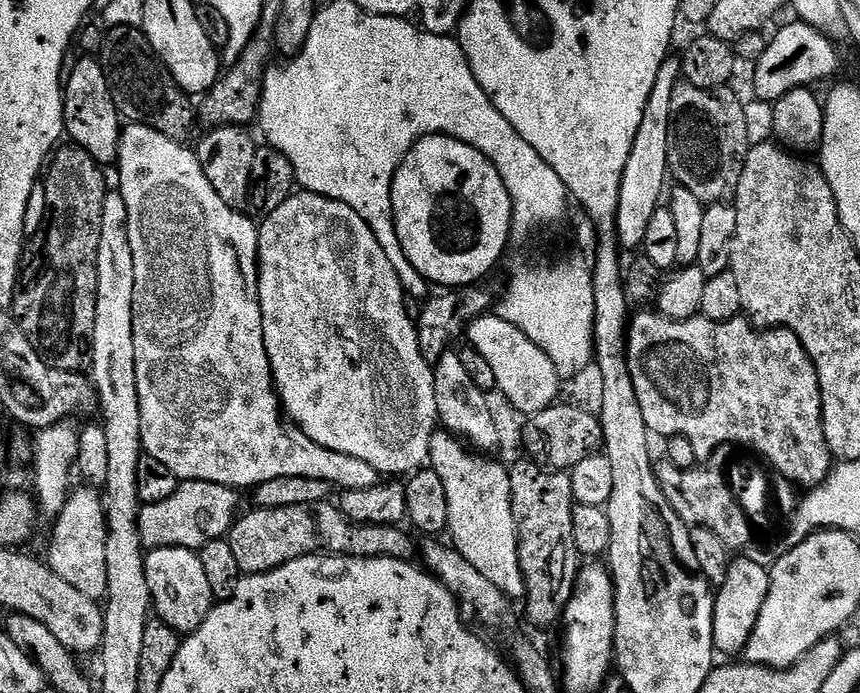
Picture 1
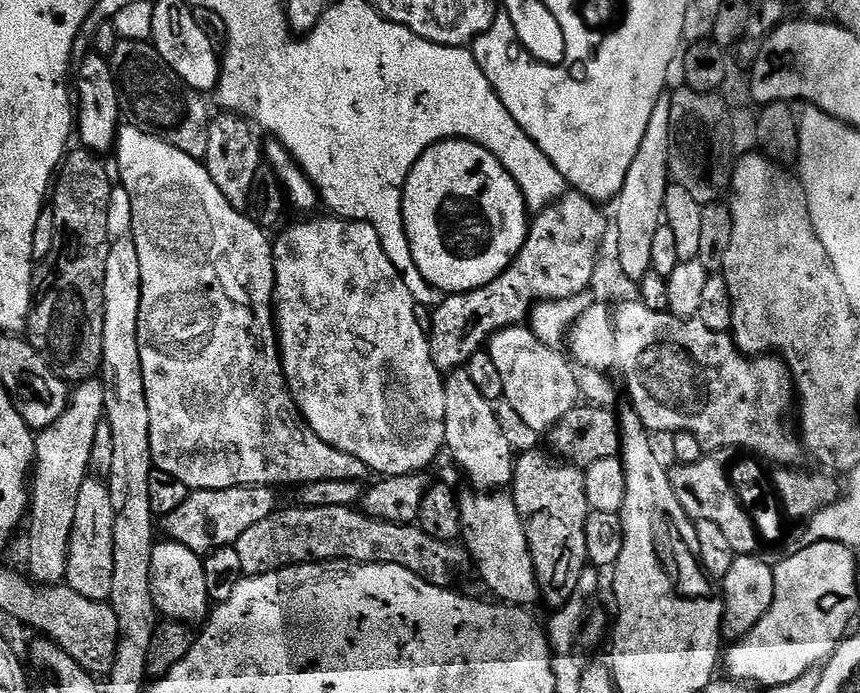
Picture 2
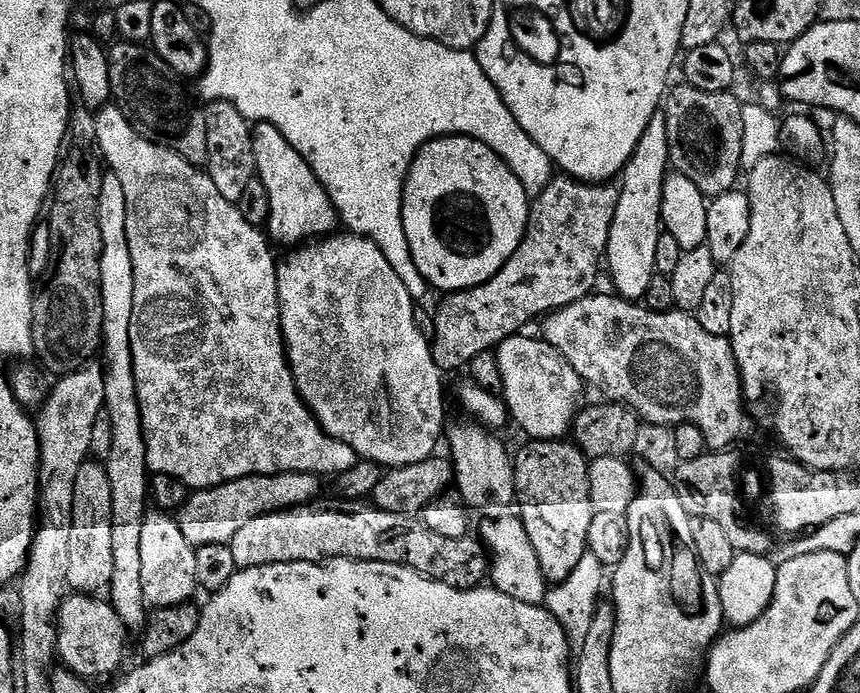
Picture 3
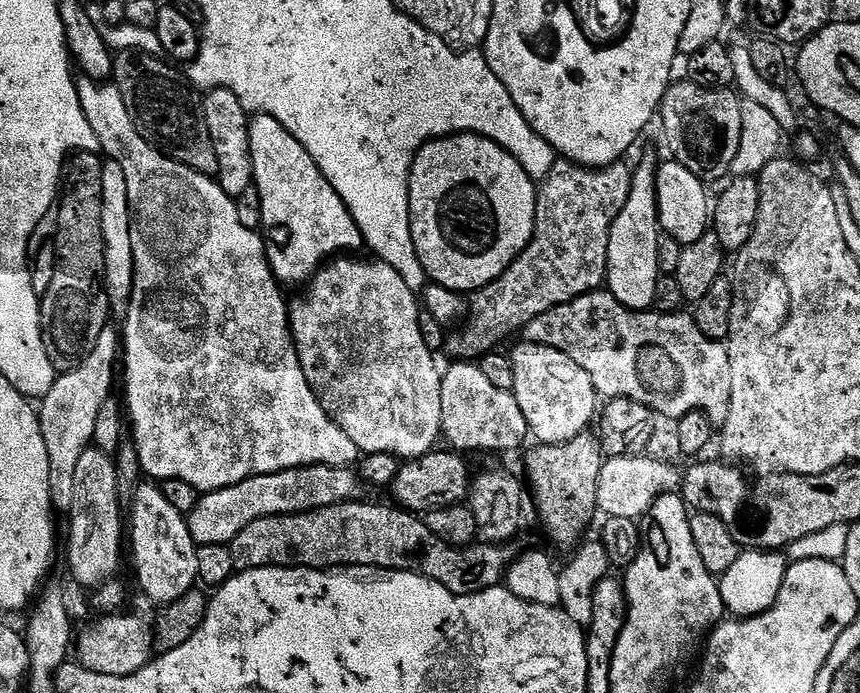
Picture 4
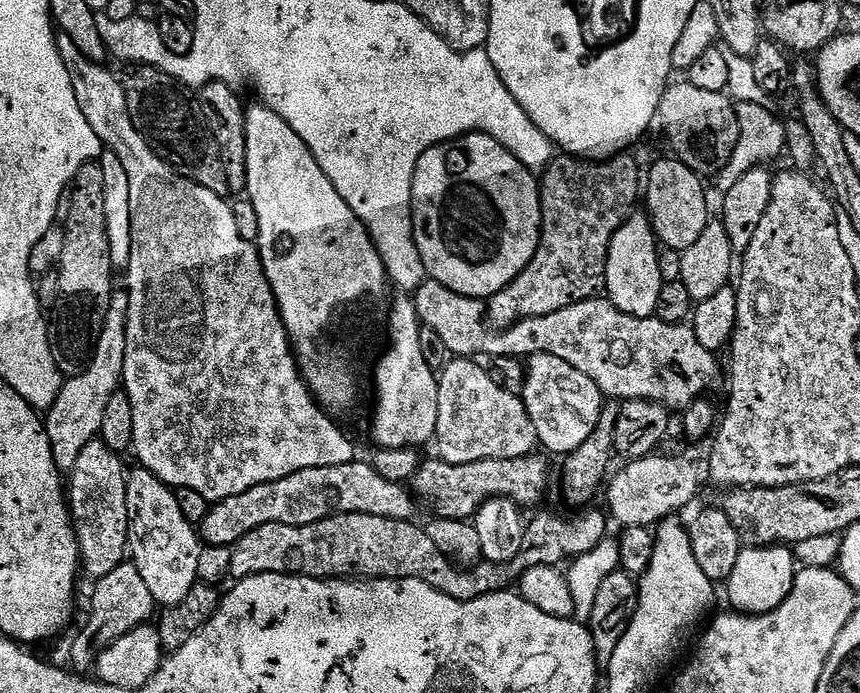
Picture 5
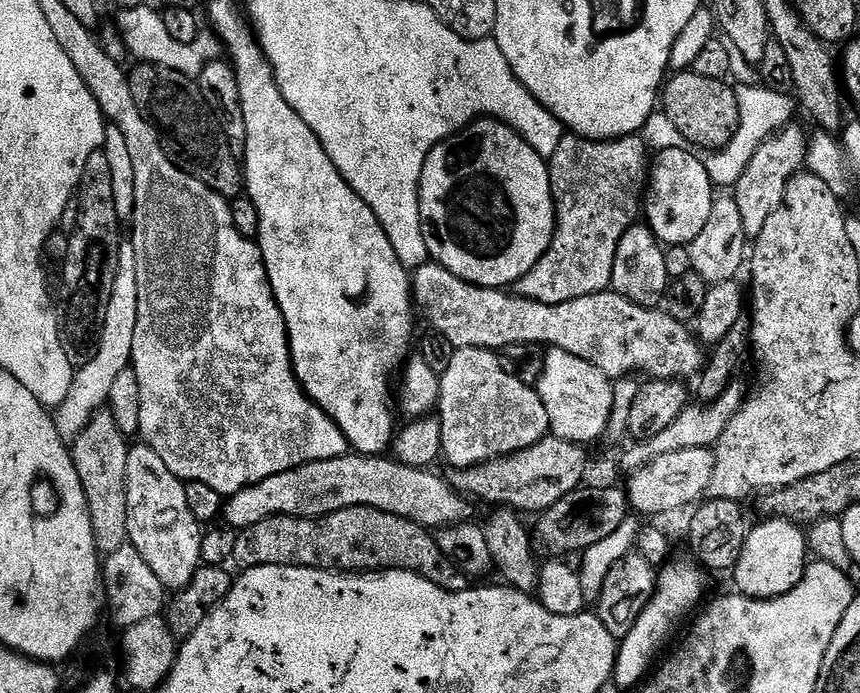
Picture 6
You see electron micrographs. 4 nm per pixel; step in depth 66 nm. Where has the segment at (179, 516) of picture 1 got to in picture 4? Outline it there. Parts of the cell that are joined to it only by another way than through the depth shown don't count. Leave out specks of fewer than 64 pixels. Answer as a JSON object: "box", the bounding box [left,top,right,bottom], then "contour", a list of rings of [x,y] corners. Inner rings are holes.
{"box":[187,464,362,545],"contour":[[[315,464],[309,468],[291,468],[285,472],[275,472],[269,476],[252,476],[249,480],[238,482],[229,488],[220,488],[217,492],[206,492],[199,497],[192,512],[187,514],[188,529],[197,545],[202,544],[227,544],[246,526],[258,522],[261,518],[271,516],[294,516],[305,512],[317,512],[319,508],[329,508],[335,504],[346,504],[357,499],[356,491],[362,488],[362,481],[351,467],[335,468],[325,464]]]}

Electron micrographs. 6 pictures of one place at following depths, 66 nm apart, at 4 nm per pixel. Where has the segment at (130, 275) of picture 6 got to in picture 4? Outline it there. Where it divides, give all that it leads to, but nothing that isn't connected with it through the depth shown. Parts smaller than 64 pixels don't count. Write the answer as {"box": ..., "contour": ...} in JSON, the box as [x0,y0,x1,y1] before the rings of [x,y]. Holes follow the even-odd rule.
{"box":[38,327,122,509],"contour":[[[115,327],[102,330],[94,350],[79,361],[69,372],[61,371],[56,377],[50,394],[42,398],[44,405],[39,405],[38,415],[42,426],[42,436],[46,438],[46,452],[50,454],[50,486],[52,502],[57,509],[71,509],[74,502],[74,473],[78,467],[78,458],[93,443],[94,426],[98,423],[98,414],[102,402],[113,395],[112,379],[118,376],[118,357],[122,352],[122,336]]]}

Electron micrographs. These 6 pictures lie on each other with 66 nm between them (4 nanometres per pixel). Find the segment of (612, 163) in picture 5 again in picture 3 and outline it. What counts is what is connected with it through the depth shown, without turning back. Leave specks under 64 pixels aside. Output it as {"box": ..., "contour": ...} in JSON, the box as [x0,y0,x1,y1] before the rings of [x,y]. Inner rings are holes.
{"box":[430,175,619,373],"contour":[[[557,175],[543,192],[531,201],[528,228],[524,231],[518,250],[514,250],[508,264],[494,274],[485,284],[468,288],[465,292],[454,292],[443,297],[436,312],[436,325],[430,331],[430,343],[434,362],[445,373],[455,368],[464,368],[483,352],[491,353],[499,348],[503,340],[523,333],[532,319],[557,312],[587,297],[595,288],[596,279],[602,272],[602,261],[608,250],[610,226],[614,222],[614,210],[618,210],[619,187],[615,183],[585,184],[571,176]]]}

